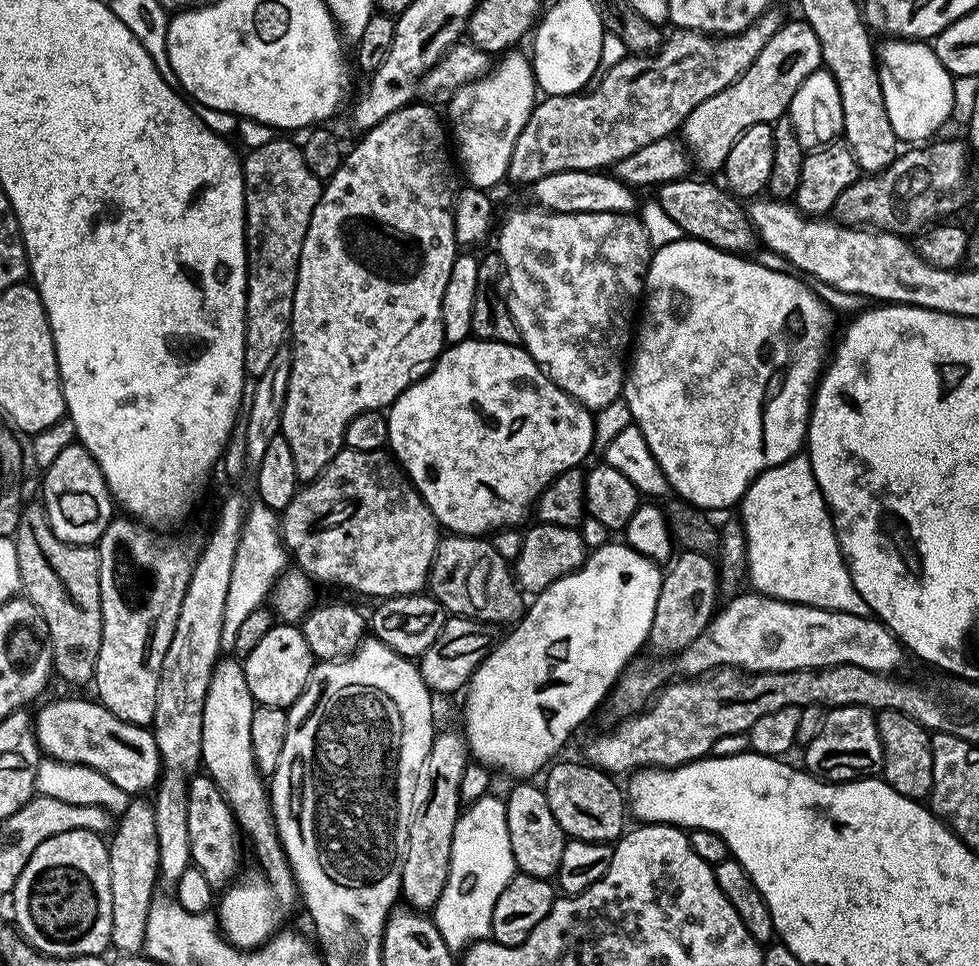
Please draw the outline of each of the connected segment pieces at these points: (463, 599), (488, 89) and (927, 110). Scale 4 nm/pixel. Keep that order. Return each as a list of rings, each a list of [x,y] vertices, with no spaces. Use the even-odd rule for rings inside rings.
[[[441,535],[428,571],[426,588],[444,607],[445,613],[467,616],[469,620],[478,620],[482,624],[512,626],[526,611],[526,596],[516,582],[509,560],[494,550],[488,538]]]
[[[509,50],[499,57],[488,71],[477,80],[471,80],[448,101],[446,111],[452,119],[450,136],[460,147],[460,160],[464,163],[467,183],[473,188],[492,190],[508,174],[510,154],[518,134],[526,126],[532,109],[538,103],[536,77],[532,75],[532,62],[520,50]]]
[[[888,38],[883,43],[878,48],[880,85],[896,139],[900,142],[931,141],[939,133],[936,131],[952,116],[952,107],[956,104],[954,78],[946,66],[938,62],[938,54],[931,43],[899,38]]]

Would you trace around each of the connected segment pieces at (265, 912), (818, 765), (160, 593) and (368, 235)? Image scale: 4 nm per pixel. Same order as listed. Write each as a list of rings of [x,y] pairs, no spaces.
[[[234,658],[217,660],[206,690],[200,759],[203,771],[218,786],[235,814],[236,823],[247,843],[248,840],[252,843],[252,852],[260,867],[253,872],[241,871],[223,889],[221,896],[224,897],[218,900],[218,927],[224,939],[234,947],[255,950],[285,927],[284,919],[291,914],[295,904],[297,907],[298,889],[272,820],[270,792],[265,777],[256,767],[252,749],[252,719],[257,705],[250,694],[250,686],[246,686],[243,663],[239,659],[230,659]]]
[[[862,706],[829,707],[824,713],[818,738],[807,744],[803,752],[803,767],[818,780],[866,780],[879,777],[884,770],[884,751],[876,725],[876,713]]]
[[[120,514],[98,541],[102,586],[102,646],[94,681],[95,695],[122,722],[151,725],[158,706],[162,658],[170,650],[182,598],[202,547],[188,536],[159,536],[159,531]]]
[[[413,102],[404,108],[394,110],[378,126],[367,129],[364,136],[353,148],[347,149],[340,169],[323,185],[318,206],[314,206],[314,214],[310,218],[310,226],[306,230],[306,238],[302,242],[302,254],[298,266],[298,278],[294,290],[294,310],[292,311],[292,327],[290,329],[290,347],[292,349],[292,365],[290,366],[290,386],[286,386],[286,402],[282,406],[282,422],[280,435],[290,442],[290,454],[294,454],[294,470],[296,479],[307,482],[316,479],[316,475],[344,448],[344,435],[348,423],[363,412],[379,412],[387,409],[416,380],[421,380],[435,364],[446,347],[444,327],[442,326],[442,298],[446,290],[446,282],[450,282],[450,270],[458,255],[456,231],[452,206],[454,188],[448,183],[452,180],[452,160],[448,157],[450,136],[440,125],[440,116],[435,107],[423,102]]]

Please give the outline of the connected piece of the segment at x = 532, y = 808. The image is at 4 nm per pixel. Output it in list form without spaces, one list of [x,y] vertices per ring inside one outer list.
[[[516,782],[512,793],[506,796],[506,826],[510,830],[510,850],[514,854],[517,869],[534,878],[547,880],[555,877],[558,862],[562,862],[562,850],[566,837],[562,826],[554,818],[550,810],[550,802],[546,802],[543,787],[532,785],[532,782]]]

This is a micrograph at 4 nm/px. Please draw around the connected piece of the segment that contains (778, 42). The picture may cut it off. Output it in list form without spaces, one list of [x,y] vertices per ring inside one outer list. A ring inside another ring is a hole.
[[[789,19],[780,27],[778,34],[774,34],[774,38],[770,38],[770,42],[762,46],[762,54],[758,54],[758,58],[733,84],[726,86],[726,90],[714,94],[714,98],[706,98],[702,106],[694,106],[694,110],[690,110],[690,114],[684,120],[682,140],[691,159],[695,163],[697,160],[706,171],[719,173],[726,162],[726,154],[730,154],[730,146],[734,146],[734,142],[738,142],[738,138],[742,138],[742,134],[750,130],[750,126],[772,124],[785,115],[794,94],[798,94],[798,86],[802,86],[802,82],[806,82],[806,78],[810,78],[810,74],[817,71],[821,64],[822,50],[818,34],[814,34],[812,27],[805,24],[803,19]]]

